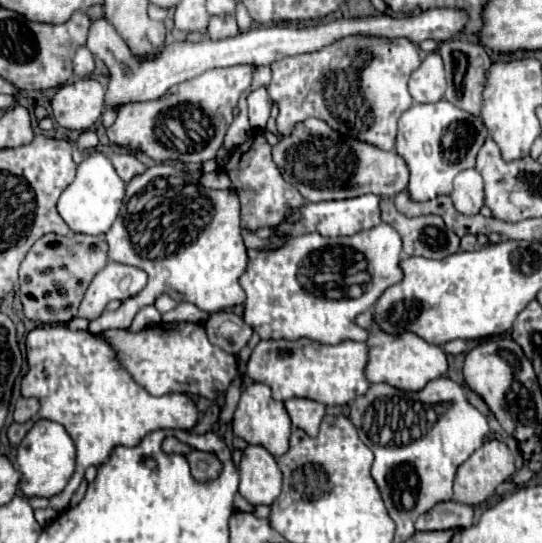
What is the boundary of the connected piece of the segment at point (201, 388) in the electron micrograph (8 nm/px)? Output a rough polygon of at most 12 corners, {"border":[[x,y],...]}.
{"border":[[200,323],[108,329],[124,369],[150,395],[216,399],[236,357]]}

